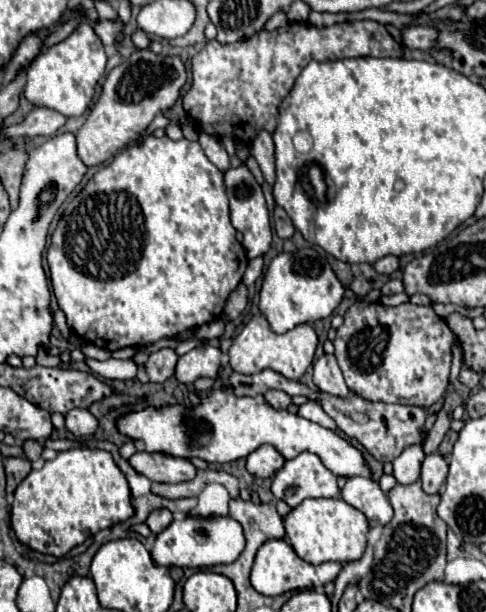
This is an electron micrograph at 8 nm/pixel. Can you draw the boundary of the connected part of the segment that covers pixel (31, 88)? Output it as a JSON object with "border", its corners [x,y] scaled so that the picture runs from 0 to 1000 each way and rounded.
{"border":[[[169,39],[156,52],[148,52],[136,65],[78,88],[58,111],[58,134],[49,144],[49,157],[70,173],[107,176],[132,190],[165,190],[189,167],[198,150],[198,137],[214,121],[220,92],[206,62]]]}

